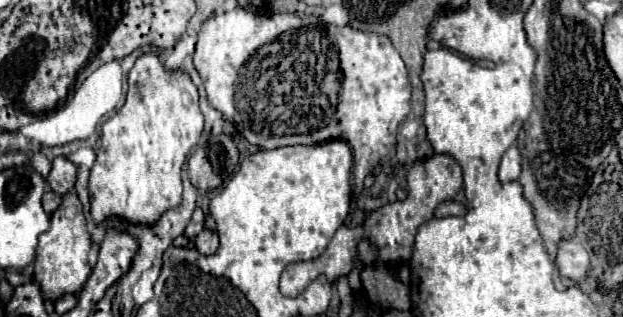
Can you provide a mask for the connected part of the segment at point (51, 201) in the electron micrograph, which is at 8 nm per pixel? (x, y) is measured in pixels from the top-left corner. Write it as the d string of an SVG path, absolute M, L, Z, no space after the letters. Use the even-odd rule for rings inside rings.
M48 190L48 192L44 194L44 198L42 198L42 204L44 204L44 210L46 210L48 214L52 214L52 212L60 206L60 196L54 194L52 190Z

